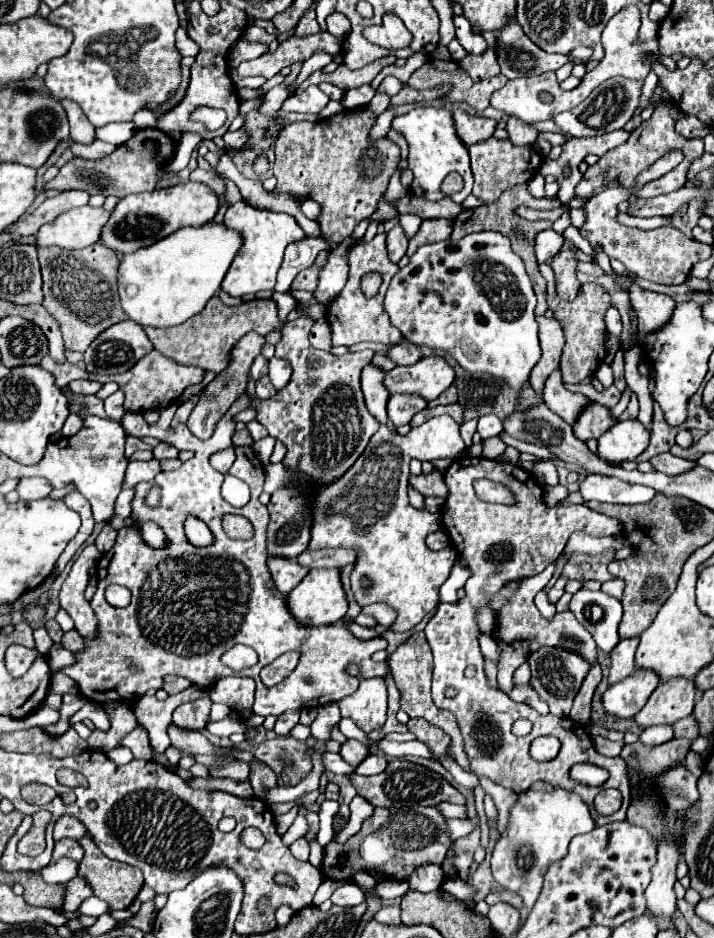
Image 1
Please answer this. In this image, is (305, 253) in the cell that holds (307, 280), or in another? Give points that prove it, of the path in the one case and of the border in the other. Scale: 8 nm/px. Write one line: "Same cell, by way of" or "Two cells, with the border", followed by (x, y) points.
Two cells, with the border (291, 288), (293, 279), (303, 269), (311, 267), (317, 260), (319, 253), (323, 251), (328, 252)

